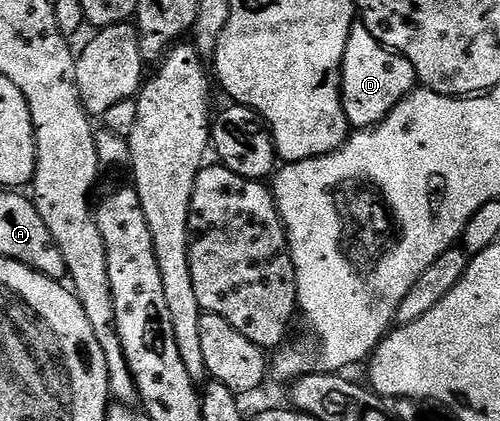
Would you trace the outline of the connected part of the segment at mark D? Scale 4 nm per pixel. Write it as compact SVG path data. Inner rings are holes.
M354 26L346 42L346 54L340 67L340 97L344 113L353 129L375 128L417 87L416 71L400 52L386 47L370 30Z

